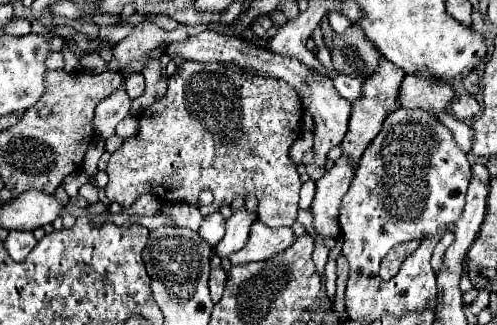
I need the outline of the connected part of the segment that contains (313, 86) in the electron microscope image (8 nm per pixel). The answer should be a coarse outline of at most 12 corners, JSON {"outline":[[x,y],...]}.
{"outline":[[205,30],[169,56],[291,84],[315,120],[313,164],[341,144],[351,104],[329,76],[241,36]]}

